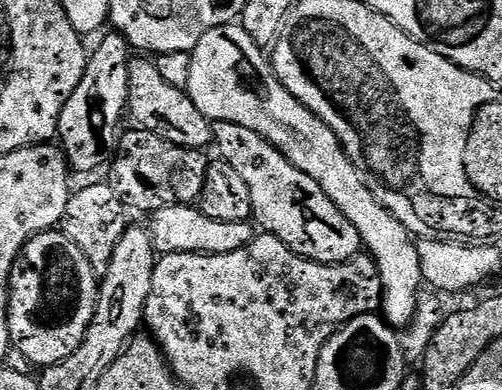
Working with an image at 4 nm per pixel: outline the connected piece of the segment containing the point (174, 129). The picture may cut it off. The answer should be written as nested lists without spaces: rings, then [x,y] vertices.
[[[133,58],[129,62],[129,102],[128,115],[133,115],[137,128],[159,134],[184,148],[206,149],[212,143],[212,123],[191,102],[188,93],[175,86],[165,84],[163,78],[155,74],[154,61],[149,58]]]

